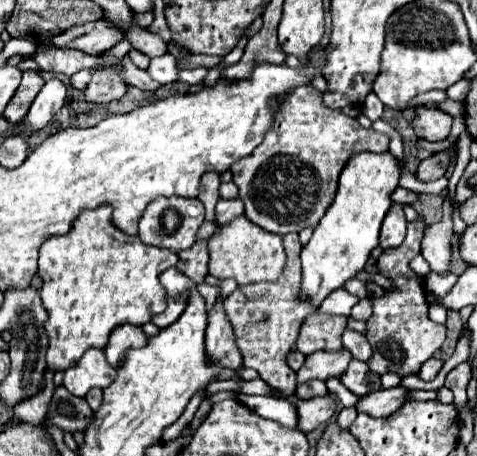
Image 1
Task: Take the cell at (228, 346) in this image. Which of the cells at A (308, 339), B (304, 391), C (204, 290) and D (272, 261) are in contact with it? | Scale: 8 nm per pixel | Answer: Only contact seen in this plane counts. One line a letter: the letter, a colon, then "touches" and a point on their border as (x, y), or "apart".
A: apart
B: apart
C: touches (217, 300)
D: touches (231, 279)

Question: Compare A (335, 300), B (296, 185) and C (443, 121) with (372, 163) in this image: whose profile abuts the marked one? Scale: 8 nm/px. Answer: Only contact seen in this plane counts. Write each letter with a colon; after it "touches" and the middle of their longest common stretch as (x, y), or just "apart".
A: touches (328, 295)
B: touches (340, 175)
C: apart

